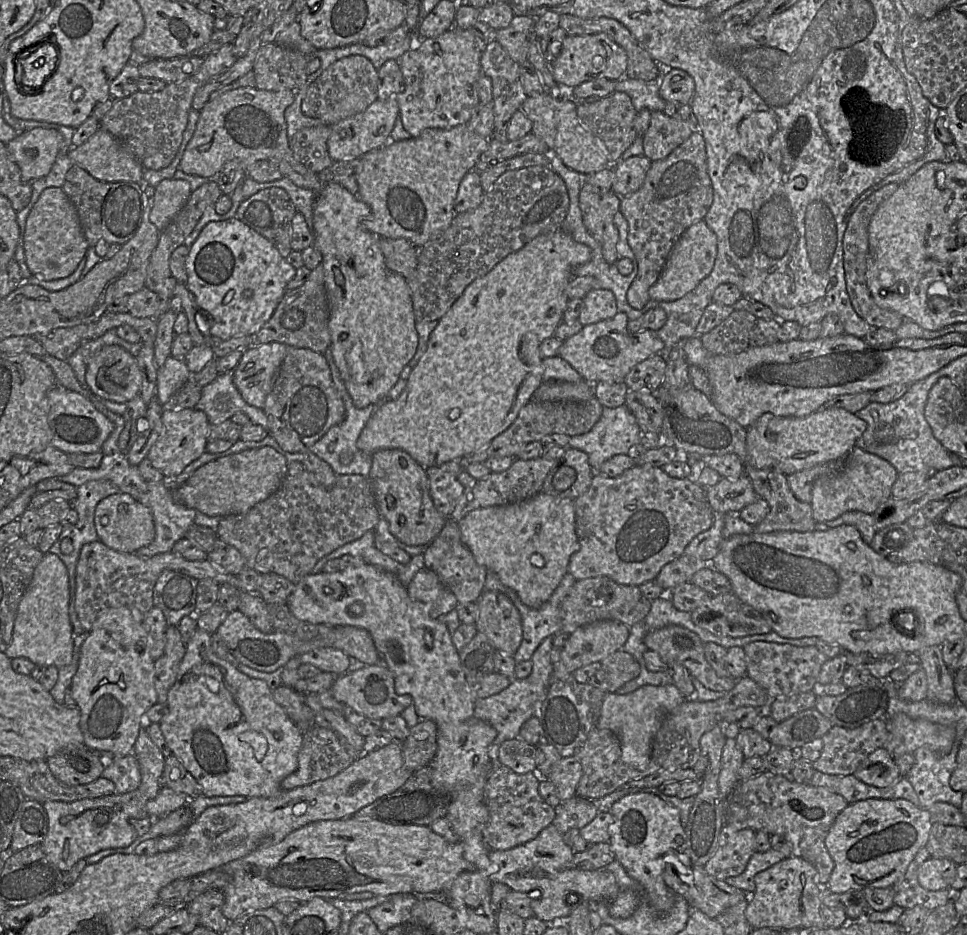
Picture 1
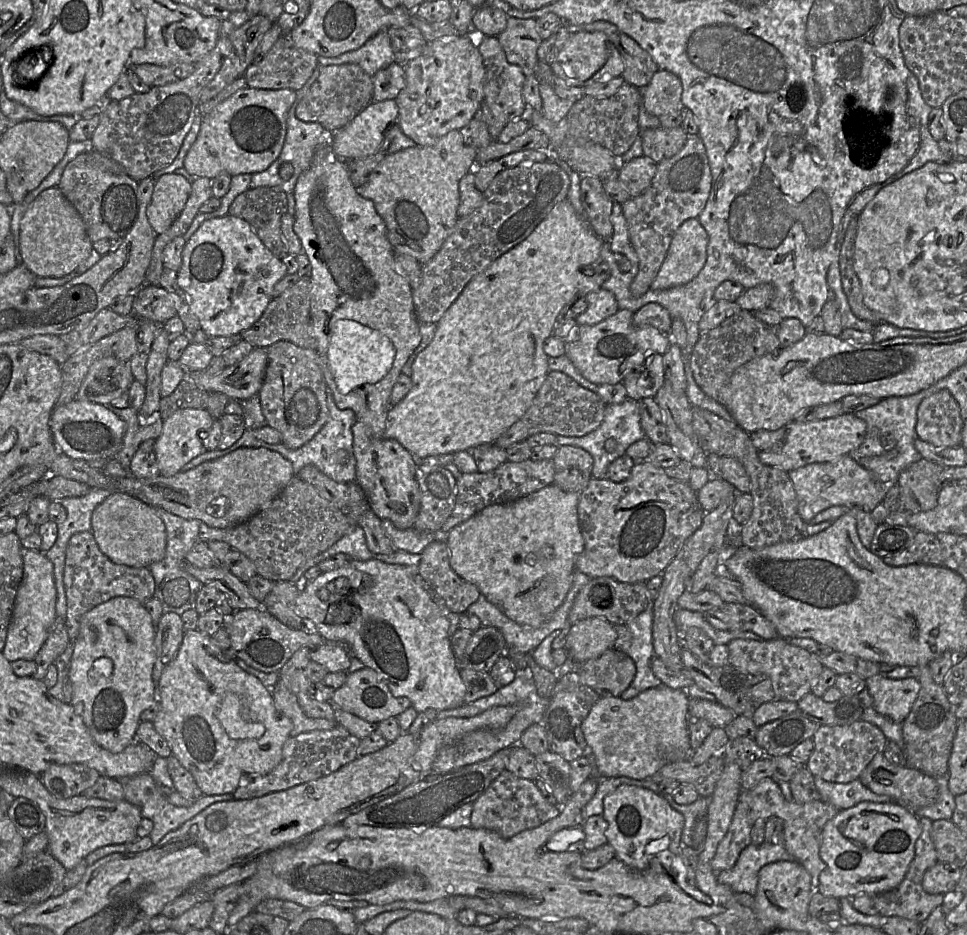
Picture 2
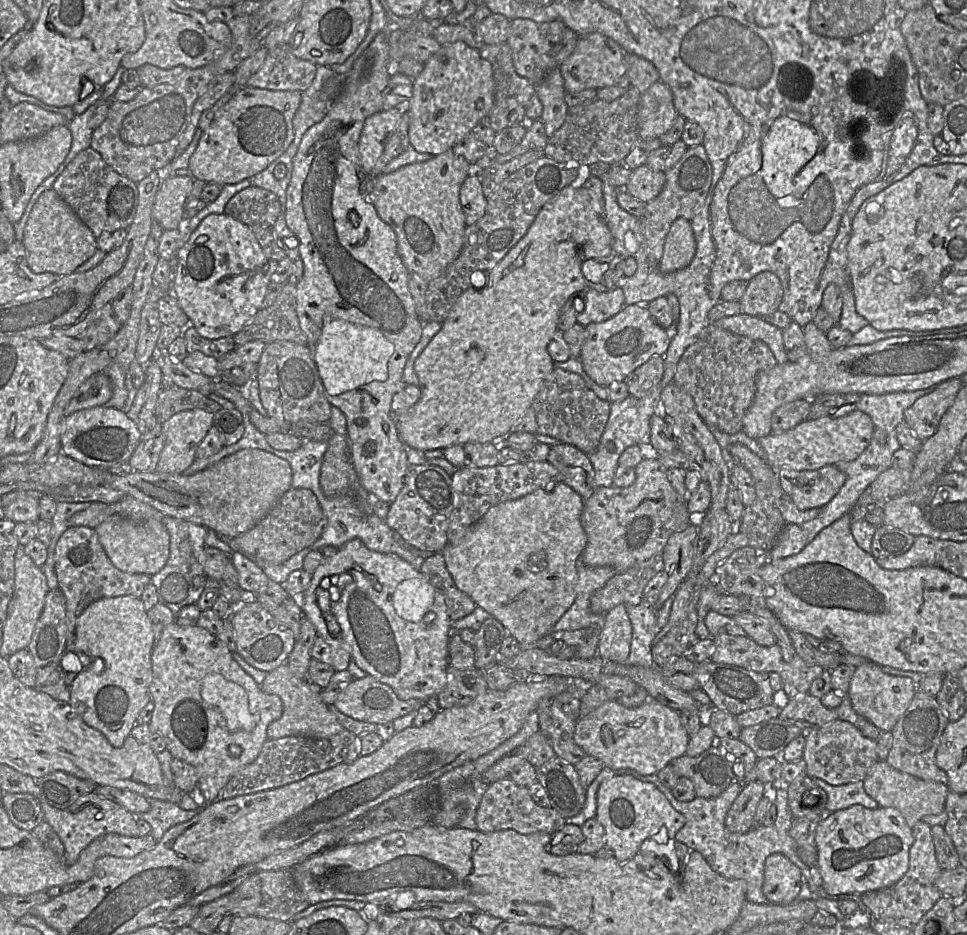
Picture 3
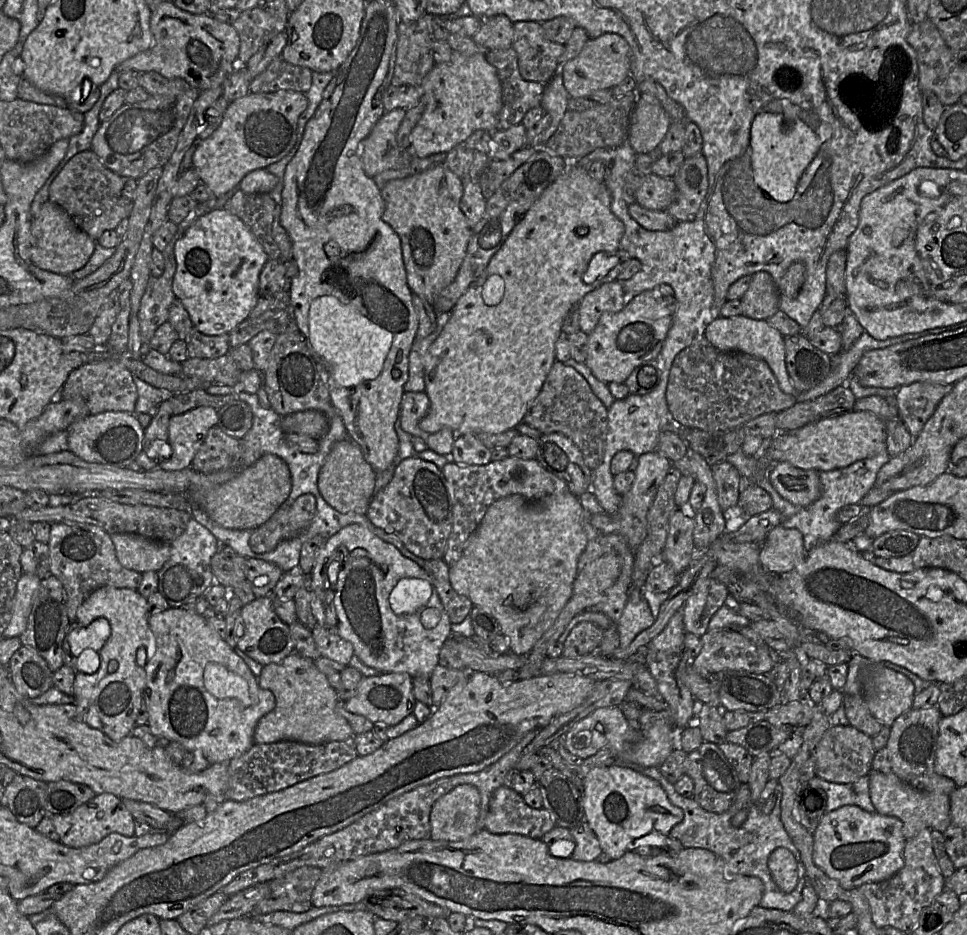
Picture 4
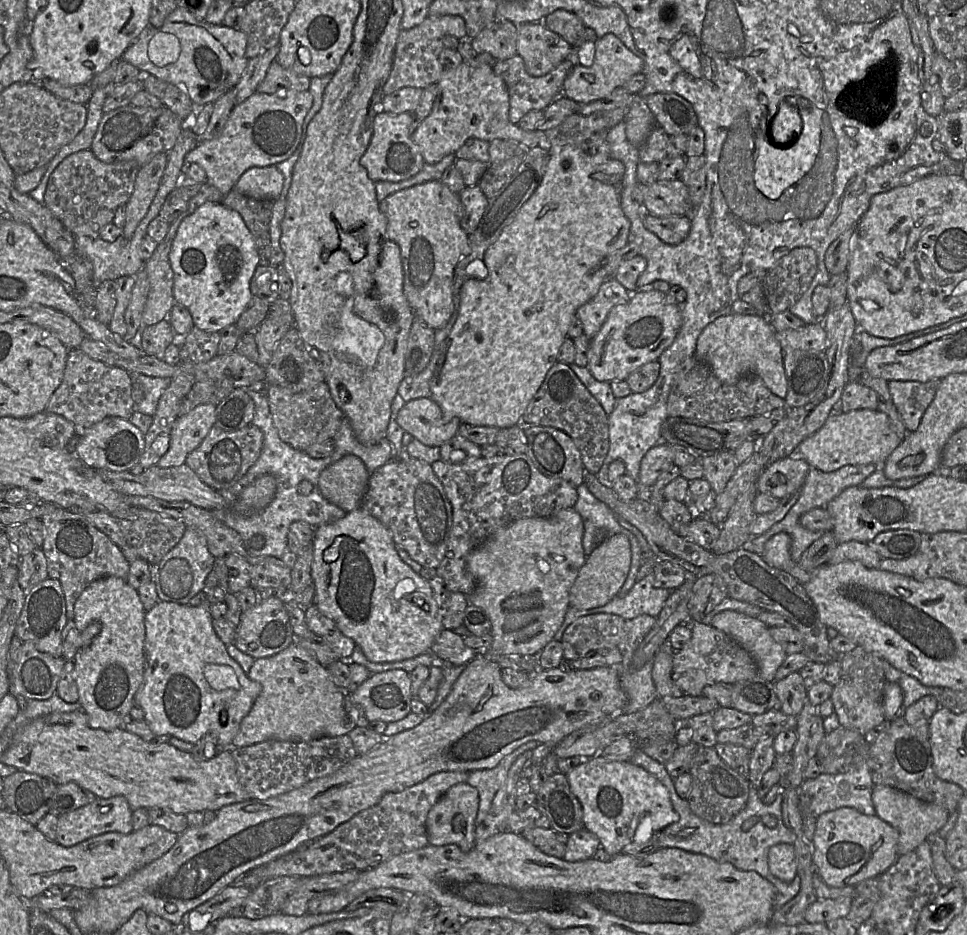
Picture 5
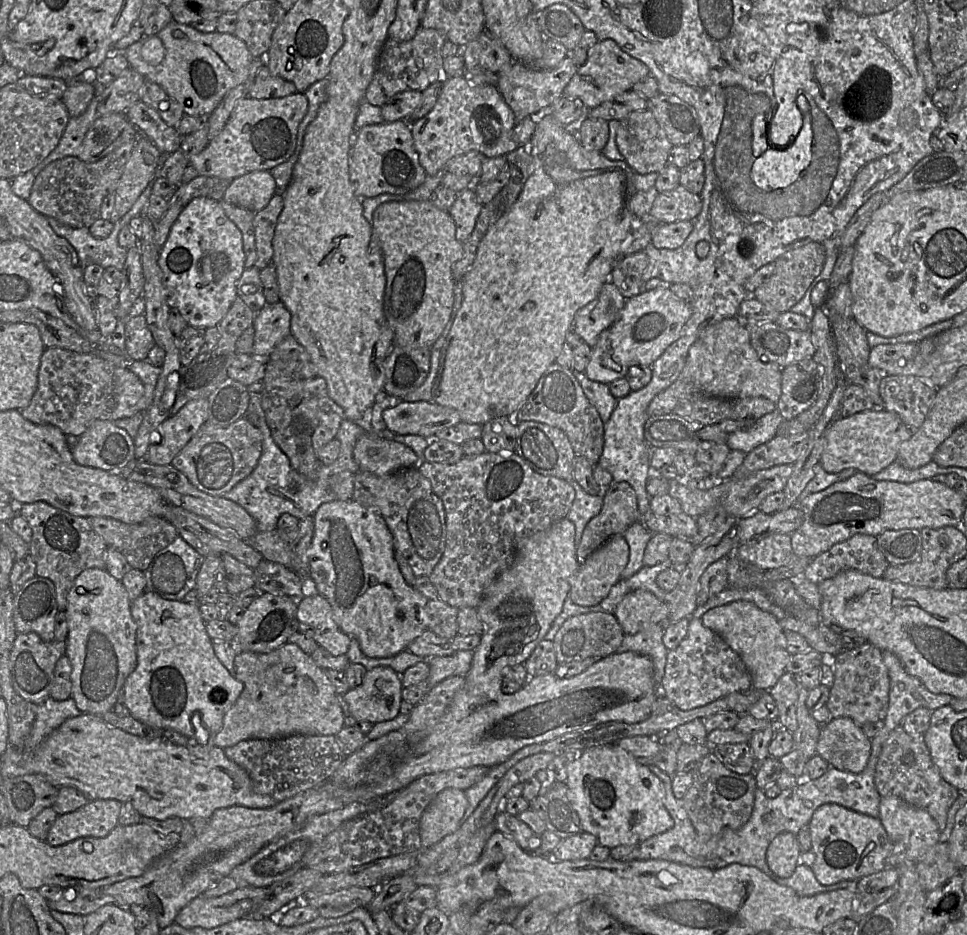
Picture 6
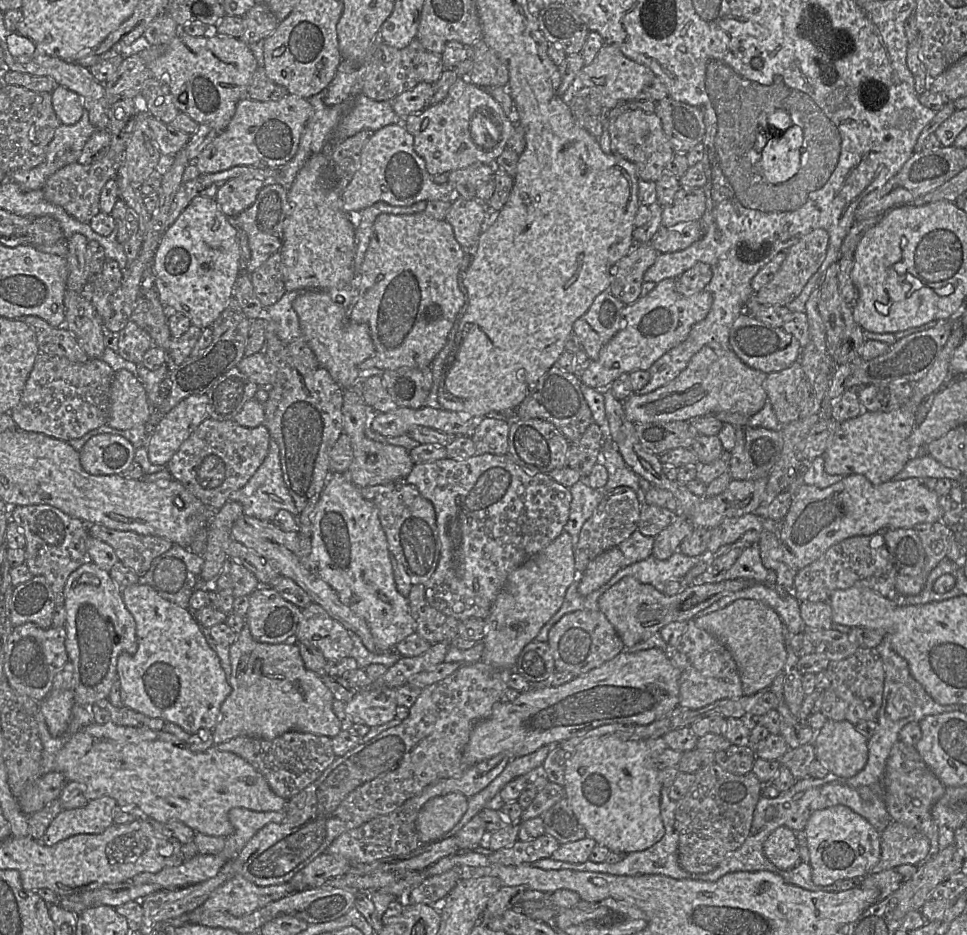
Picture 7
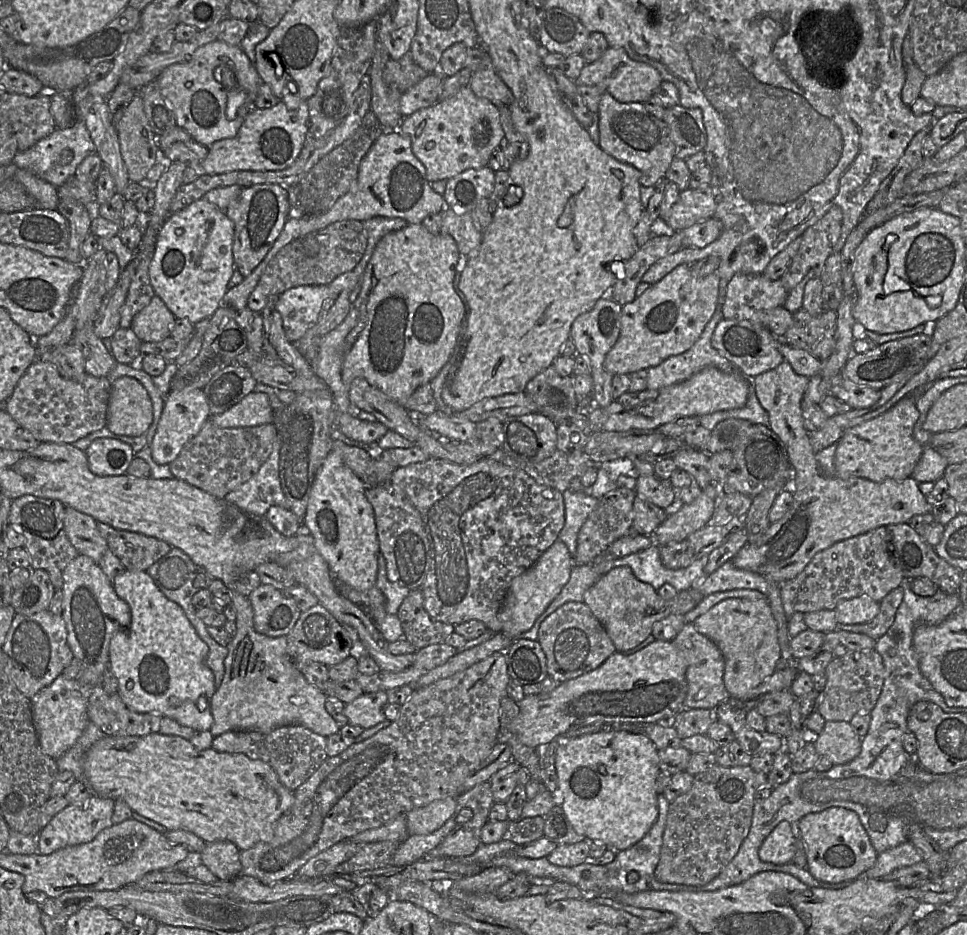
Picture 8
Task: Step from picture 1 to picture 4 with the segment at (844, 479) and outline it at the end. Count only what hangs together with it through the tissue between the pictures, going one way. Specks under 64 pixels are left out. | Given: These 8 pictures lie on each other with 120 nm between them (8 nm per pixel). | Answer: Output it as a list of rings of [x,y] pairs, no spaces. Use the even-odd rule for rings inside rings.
[[[779,462],[770,470],[769,480],[780,496],[794,505],[807,507],[821,496],[817,470],[804,470],[789,462]]]

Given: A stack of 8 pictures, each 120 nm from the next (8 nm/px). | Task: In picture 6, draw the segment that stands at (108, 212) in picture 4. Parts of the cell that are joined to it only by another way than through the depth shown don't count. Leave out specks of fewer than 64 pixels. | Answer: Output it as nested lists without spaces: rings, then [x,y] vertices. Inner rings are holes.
[[[131,140],[99,161],[88,163],[68,156],[49,164],[36,178],[27,200],[37,212],[73,228],[90,228],[101,218],[103,199],[115,192],[128,162],[135,140]]]

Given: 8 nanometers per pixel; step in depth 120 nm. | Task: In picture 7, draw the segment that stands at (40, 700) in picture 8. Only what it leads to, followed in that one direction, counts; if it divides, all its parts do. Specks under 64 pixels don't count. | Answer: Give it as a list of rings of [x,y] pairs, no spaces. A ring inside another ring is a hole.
[[[51,689],[49,694],[39,703],[48,730],[53,737],[66,732],[71,720],[72,707],[75,704],[73,690]]]

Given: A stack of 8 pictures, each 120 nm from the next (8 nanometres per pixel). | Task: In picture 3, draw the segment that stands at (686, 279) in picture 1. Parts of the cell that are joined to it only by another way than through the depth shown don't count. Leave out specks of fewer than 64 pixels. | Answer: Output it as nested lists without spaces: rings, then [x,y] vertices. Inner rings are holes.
[[[679,218],[671,225],[666,236],[659,270],[671,273],[686,268],[696,253],[696,241],[691,221]]]

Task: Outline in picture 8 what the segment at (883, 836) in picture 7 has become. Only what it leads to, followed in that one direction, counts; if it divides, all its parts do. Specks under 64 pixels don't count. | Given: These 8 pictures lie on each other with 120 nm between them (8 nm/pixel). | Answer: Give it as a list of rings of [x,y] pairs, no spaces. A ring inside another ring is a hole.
[[[906,841],[878,854],[875,864],[866,870],[863,876],[880,879],[899,868],[911,866],[921,861],[923,860],[917,849],[909,841]]]

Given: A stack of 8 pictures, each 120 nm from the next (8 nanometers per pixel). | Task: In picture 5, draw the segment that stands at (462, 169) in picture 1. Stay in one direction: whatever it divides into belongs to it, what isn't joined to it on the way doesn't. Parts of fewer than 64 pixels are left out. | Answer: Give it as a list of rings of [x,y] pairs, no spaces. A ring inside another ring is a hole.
[[[431,180],[427,181],[421,184],[417,184],[414,186],[411,186],[406,189],[399,190],[397,192],[394,192],[384,198],[379,203],[380,211],[386,216],[387,218],[387,234],[388,237],[396,242],[401,250],[401,259],[402,259],[402,265],[403,265],[403,272],[404,272],[404,294],[413,309],[415,316],[422,318],[426,324],[431,327],[434,330],[438,330],[442,327],[444,327],[454,310],[454,304],[453,304],[453,278],[454,278],[454,271],[455,267],[458,263],[458,261],[467,255],[471,253],[471,248],[469,246],[469,239],[468,234],[463,230],[463,228],[460,225],[460,221],[463,215],[463,209],[461,205],[460,196],[457,193],[452,192],[445,184],[443,184],[440,180]]]

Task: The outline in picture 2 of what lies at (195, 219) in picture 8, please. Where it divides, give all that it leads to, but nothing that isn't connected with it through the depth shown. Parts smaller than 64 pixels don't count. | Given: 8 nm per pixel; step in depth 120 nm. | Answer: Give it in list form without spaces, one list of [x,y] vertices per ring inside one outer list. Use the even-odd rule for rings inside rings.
[[[226,215],[204,221],[186,242],[177,282],[189,297],[190,309],[198,318],[201,329],[210,337],[222,337],[241,335],[248,330],[273,299],[275,284],[286,275],[285,264],[271,253],[252,227],[240,218]]]

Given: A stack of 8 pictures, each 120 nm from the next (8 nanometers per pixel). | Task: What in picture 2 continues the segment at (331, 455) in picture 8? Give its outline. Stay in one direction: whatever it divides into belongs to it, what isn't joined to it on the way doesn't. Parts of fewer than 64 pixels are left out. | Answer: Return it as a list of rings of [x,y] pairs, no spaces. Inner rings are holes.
[[[351,559],[340,568],[322,573],[299,592],[295,604],[295,612],[303,619],[304,629],[320,634],[327,641],[339,642],[348,646],[352,657],[360,660],[365,667],[373,669],[380,679],[387,684],[394,697],[408,698],[417,713],[424,712],[427,709],[435,709],[437,711],[448,710],[461,707],[465,704],[466,689],[460,676],[461,668],[459,661],[457,661],[451,648],[451,637],[449,636],[450,622],[445,616],[445,611],[447,611],[445,606],[439,604],[439,598],[422,581],[419,575],[419,568],[387,564],[378,560],[359,561]],[[337,578],[346,578],[348,580],[346,586],[341,589],[341,592],[336,592],[334,586],[334,581]]]

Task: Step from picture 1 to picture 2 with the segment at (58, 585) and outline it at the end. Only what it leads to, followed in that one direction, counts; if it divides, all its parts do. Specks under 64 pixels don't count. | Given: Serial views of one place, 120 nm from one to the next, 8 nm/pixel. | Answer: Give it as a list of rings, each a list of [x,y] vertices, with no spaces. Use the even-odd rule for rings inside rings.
[[[22,546],[21,554],[23,559],[23,578],[16,594],[6,643],[1,651],[9,662],[34,660],[57,617],[57,590],[53,574],[53,563],[41,551],[25,549]]]

